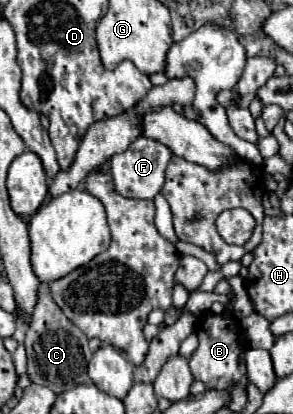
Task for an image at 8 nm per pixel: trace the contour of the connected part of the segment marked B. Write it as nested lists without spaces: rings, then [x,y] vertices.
[[[205,312],[197,330],[199,336],[199,346],[195,354],[189,360],[189,368],[195,380],[201,380],[207,390],[227,390],[231,394],[233,386],[247,388],[247,368],[243,354],[249,348],[249,340],[243,334],[243,326],[237,316],[227,316],[227,314],[215,314],[215,312]]]

